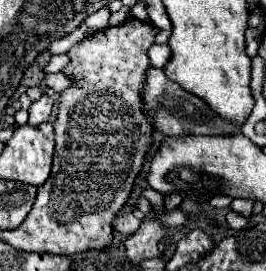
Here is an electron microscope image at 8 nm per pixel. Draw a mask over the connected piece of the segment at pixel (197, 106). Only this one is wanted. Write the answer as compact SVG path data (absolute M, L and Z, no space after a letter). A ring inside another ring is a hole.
M149 69L147 71L147 85L145 85L145 93L143 93L143 101L145 101L145 111L155 119L157 131L161 131L167 137L185 137L185 135L237 135L239 127L235 121L227 121L221 115L217 115L203 99L191 95L189 91L185 91L183 97L183 89L165 77L163 69Z

